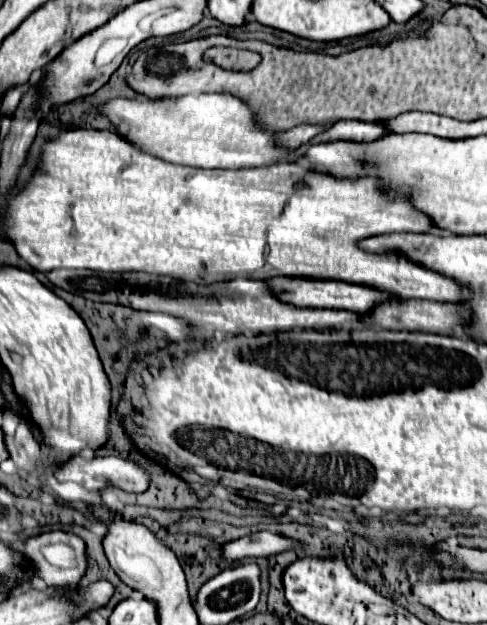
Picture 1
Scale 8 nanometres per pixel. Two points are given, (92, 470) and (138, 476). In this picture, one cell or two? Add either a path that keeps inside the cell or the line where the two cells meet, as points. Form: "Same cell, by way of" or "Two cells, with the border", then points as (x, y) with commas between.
Same cell, by way of (114, 466)

